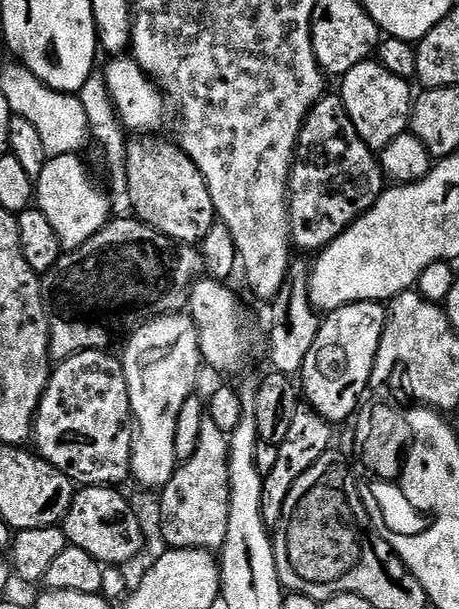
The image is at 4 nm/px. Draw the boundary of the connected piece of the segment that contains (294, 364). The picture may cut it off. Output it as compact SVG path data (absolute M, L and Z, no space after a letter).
M292 260L287 281L270 306L272 309L271 326L267 329L267 357L271 360L270 368L276 373L298 374L303 368L305 355L309 355L309 347L313 347L313 339L317 339L321 317L307 300L308 276L308 262Z

